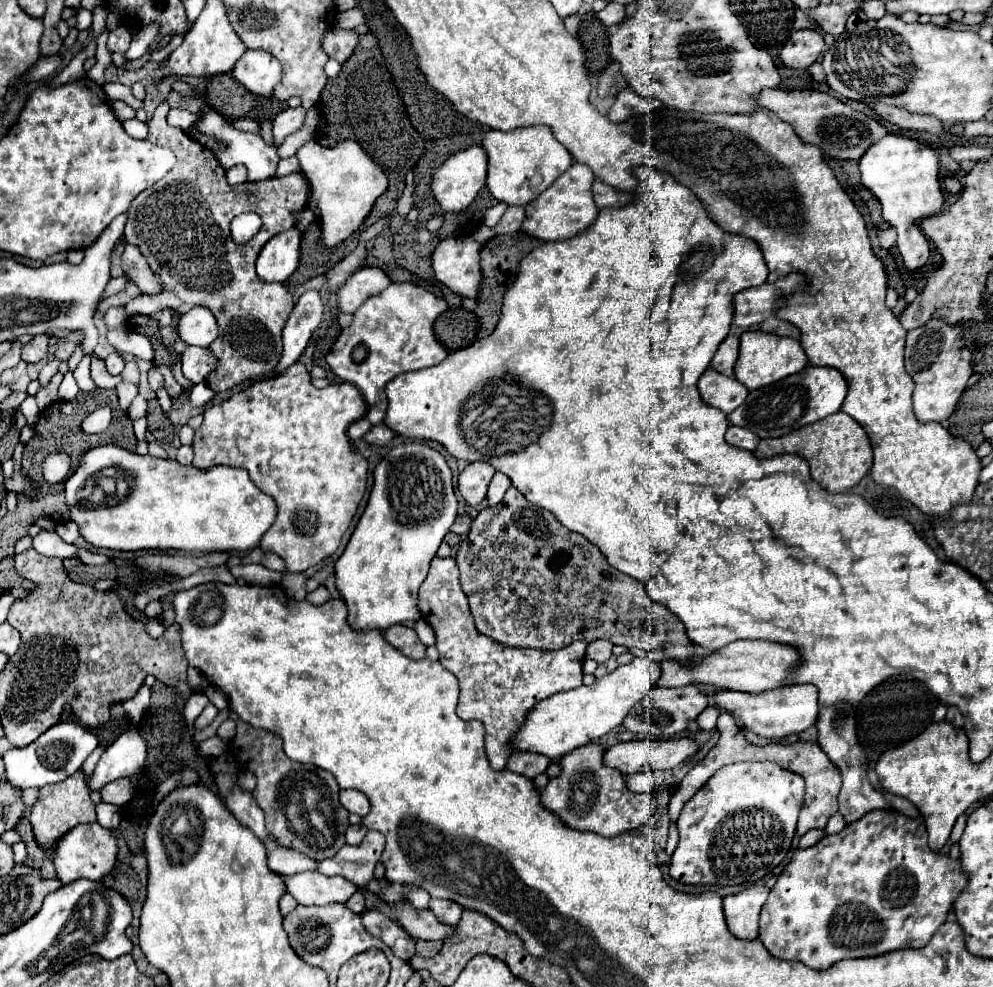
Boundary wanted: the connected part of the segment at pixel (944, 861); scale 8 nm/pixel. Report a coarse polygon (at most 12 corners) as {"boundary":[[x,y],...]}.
{"boundary":[[874,810],[794,852],[772,956],[922,948],[968,884],[924,818]]}

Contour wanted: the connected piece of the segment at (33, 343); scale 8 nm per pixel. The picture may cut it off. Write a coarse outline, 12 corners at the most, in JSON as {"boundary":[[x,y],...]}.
{"boundary":[[48,334],[22,348],[24,362],[40,362],[48,352]]}

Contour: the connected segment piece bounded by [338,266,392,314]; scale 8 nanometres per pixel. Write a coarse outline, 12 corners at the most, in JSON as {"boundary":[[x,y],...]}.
{"boundary":[[364,266],[338,290],[340,312],[354,314],[390,286],[382,268]]}

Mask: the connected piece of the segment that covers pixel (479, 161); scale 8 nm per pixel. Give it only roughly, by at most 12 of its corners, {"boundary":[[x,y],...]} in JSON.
{"boundary":[[470,146],[432,176],[442,212],[460,212],[486,184],[486,152]]}

